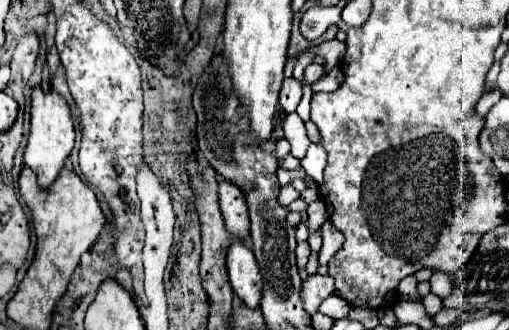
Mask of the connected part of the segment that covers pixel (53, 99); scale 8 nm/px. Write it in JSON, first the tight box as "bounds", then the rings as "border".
{"bounds":[23,87,75,189],"border":[[[37,87],[33,91],[33,103],[31,103],[31,133],[27,139],[27,147],[23,153],[23,165],[29,167],[37,175],[39,187],[47,189],[61,173],[65,167],[67,157],[71,155],[75,141],[75,129],[73,129],[73,119],[69,113],[67,103],[57,91],[43,91]]]}

